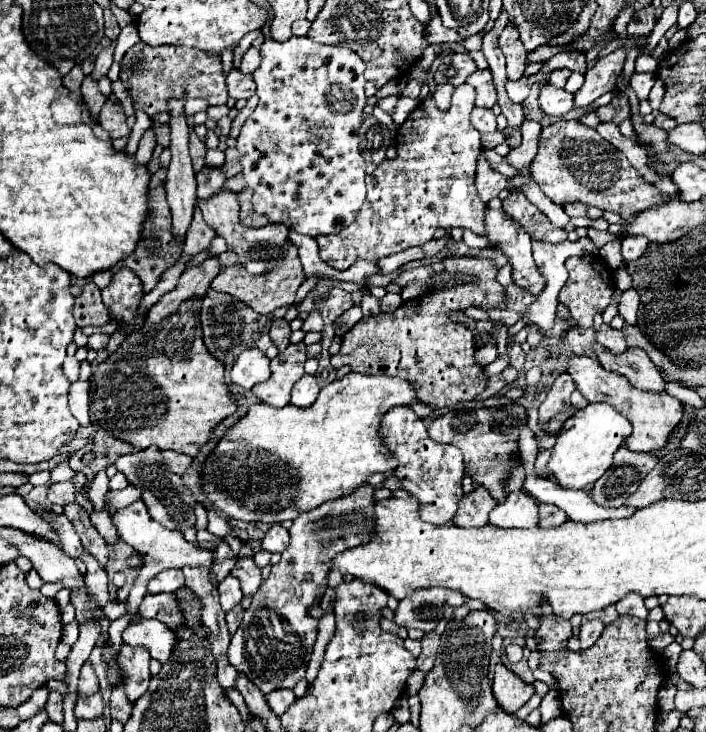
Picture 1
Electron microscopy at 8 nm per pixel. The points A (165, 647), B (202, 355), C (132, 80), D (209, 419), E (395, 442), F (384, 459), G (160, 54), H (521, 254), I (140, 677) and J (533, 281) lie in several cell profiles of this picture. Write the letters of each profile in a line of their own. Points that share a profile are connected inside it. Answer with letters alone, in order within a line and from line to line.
A
B D
C G
E
F
H J
I

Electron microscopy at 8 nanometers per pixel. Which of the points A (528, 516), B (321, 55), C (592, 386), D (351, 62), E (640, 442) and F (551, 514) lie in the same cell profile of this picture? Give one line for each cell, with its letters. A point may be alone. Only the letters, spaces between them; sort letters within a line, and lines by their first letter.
A
B D
C E
F

